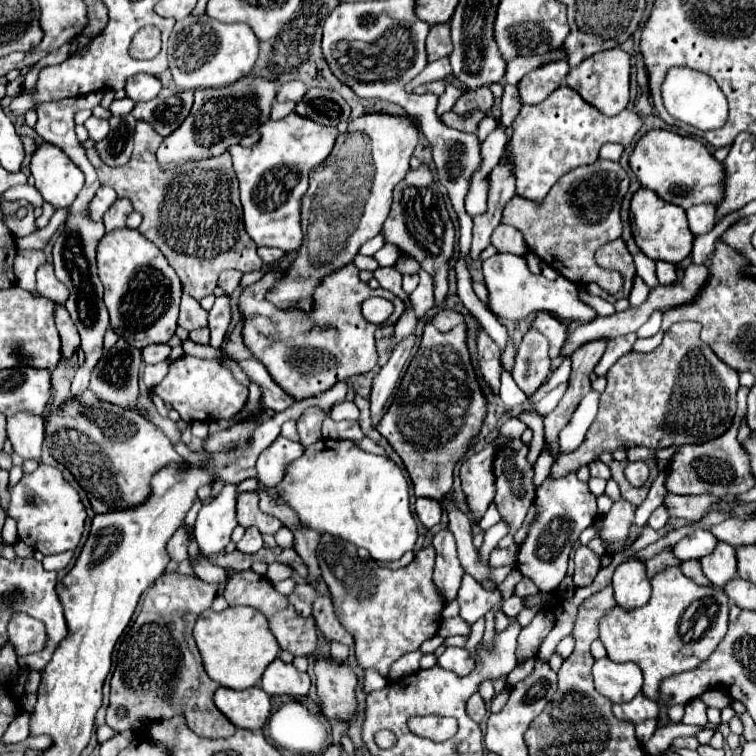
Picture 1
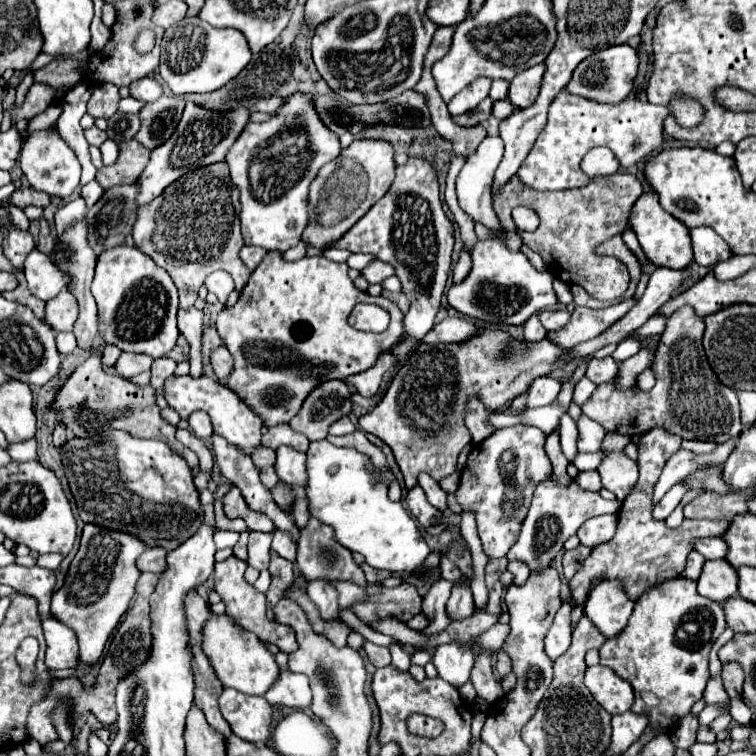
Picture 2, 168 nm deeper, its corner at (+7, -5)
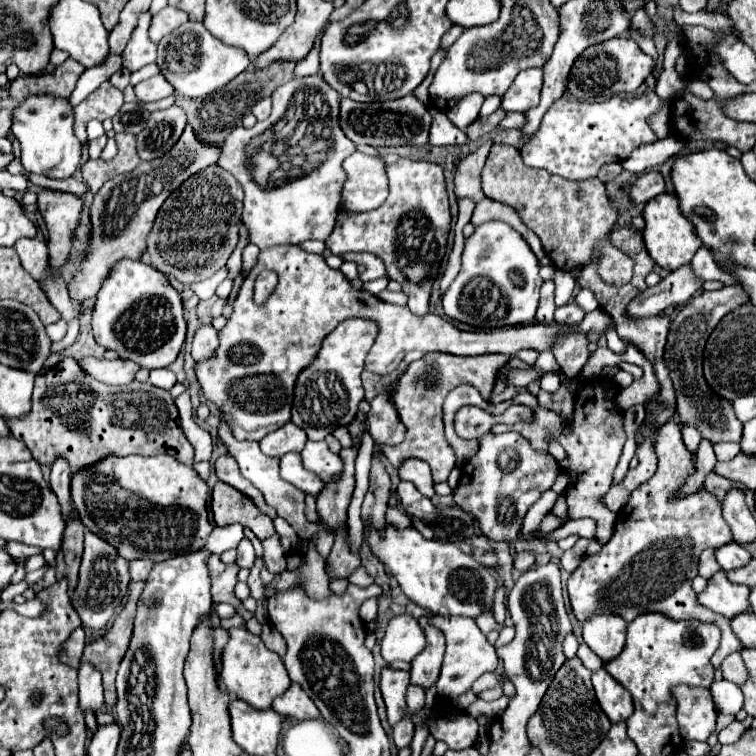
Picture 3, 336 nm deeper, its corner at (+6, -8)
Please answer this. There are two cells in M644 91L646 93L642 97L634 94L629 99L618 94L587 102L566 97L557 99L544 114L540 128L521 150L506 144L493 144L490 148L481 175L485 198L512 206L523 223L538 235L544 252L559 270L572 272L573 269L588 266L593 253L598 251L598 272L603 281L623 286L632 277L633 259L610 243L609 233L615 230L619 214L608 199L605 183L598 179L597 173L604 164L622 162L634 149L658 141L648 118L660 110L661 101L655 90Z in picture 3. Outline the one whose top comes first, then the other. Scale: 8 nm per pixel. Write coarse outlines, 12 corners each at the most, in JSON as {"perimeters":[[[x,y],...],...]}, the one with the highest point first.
{"perimeters":[[[655,90],[557,99],[520,150],[570,181],[658,141]],[[493,144],[485,198],[512,206],[557,269],[629,283],[598,176],[570,181]]]}

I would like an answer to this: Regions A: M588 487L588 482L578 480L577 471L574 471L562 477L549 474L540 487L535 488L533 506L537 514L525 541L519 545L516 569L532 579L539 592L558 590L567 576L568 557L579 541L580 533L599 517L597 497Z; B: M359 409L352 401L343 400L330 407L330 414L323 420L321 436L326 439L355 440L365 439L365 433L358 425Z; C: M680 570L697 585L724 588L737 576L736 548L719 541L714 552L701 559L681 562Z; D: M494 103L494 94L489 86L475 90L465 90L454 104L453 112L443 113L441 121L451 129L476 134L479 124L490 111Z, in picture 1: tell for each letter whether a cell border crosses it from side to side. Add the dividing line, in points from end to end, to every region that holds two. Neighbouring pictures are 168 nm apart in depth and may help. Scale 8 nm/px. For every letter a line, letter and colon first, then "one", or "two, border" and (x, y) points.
A: one
B: two, border (327, 415), (333, 420), (356, 420)
C: two, border (699, 559), (702, 572), (711, 585)
D: two, border (453, 112), (463, 114), (477, 109), (485, 113)

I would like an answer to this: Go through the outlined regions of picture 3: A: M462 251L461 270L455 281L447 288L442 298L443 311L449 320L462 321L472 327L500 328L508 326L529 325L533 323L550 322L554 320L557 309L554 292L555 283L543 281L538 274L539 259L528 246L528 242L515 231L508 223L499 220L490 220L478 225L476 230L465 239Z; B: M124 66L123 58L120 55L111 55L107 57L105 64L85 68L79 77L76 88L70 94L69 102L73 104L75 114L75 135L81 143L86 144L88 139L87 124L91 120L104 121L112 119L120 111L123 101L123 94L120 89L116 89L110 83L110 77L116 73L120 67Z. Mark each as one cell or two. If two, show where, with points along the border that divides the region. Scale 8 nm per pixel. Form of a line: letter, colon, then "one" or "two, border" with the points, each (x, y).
A: two, border (543, 281), (539, 288), (538, 303), (534, 315), (535, 322)
B: two, border (109, 80), (104, 80), (74, 108)

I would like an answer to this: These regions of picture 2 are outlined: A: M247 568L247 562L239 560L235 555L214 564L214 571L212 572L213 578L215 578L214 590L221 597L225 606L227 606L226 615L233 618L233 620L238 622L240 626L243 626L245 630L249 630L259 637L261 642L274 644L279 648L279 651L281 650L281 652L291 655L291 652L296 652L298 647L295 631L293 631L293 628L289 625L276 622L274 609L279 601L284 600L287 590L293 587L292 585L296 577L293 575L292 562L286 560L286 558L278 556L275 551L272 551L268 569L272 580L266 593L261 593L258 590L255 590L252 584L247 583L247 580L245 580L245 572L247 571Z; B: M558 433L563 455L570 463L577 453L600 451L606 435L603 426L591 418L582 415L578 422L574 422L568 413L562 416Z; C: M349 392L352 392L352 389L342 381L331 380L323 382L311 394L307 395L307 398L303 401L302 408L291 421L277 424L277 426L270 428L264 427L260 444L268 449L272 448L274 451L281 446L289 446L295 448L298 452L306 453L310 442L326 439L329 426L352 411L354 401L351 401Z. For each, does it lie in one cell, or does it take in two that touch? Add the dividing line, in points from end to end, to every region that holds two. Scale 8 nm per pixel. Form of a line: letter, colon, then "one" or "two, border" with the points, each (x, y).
A: two, border (265, 593), (265, 615), (270, 620), (275, 621)
B: two, border (576, 422), (576, 445), (578, 452)
C: two, border (288, 422), (288, 425), (295, 432), (302, 433), (310, 441)

